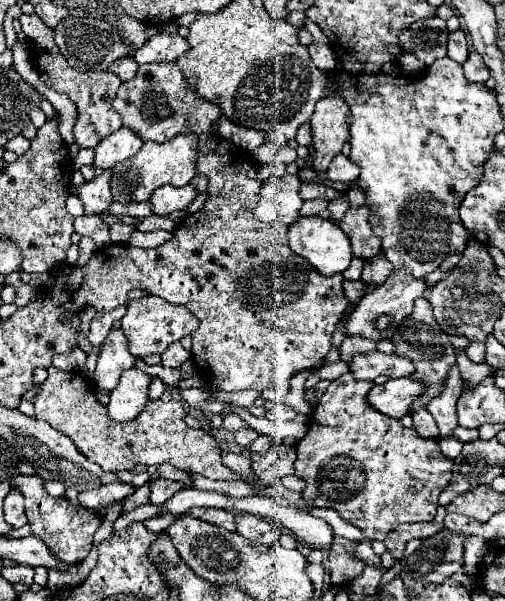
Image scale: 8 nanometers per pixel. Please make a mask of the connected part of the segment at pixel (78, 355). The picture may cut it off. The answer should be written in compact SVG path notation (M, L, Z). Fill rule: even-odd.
M75 346L69 354L59 354L59 356L55 356L53 364L55 364L57 368L61 368L61 370L79 370L79 368L85 364L85 360L87 360L87 354L85 354L79 346Z

